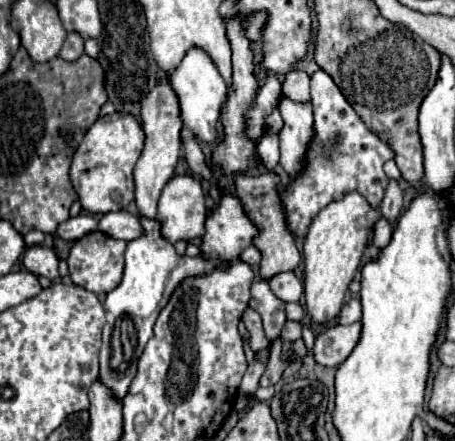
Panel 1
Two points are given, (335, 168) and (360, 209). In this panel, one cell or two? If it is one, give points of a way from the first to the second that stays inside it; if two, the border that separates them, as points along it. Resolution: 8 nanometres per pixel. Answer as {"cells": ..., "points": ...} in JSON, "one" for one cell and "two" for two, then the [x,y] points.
{"cells":"two","points":[[326,206],[333,201],[341,200],[347,193],[357,192],[365,197],[369,205],[372,205],[374,208],[380,208]]}

